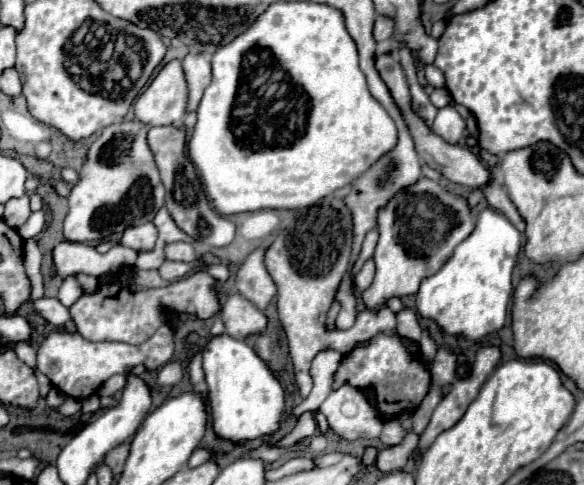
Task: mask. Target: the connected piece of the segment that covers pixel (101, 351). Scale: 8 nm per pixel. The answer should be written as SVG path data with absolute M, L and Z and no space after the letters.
M160 326L150 340L140 346L124 344L124 342L88 342L78 332L52 332L42 346L38 348L38 370L50 378L50 382L76 400L88 398L98 392L98 388L114 374L124 374L138 364L144 364L146 370L156 370L170 362L174 354L174 340L170 326Z

